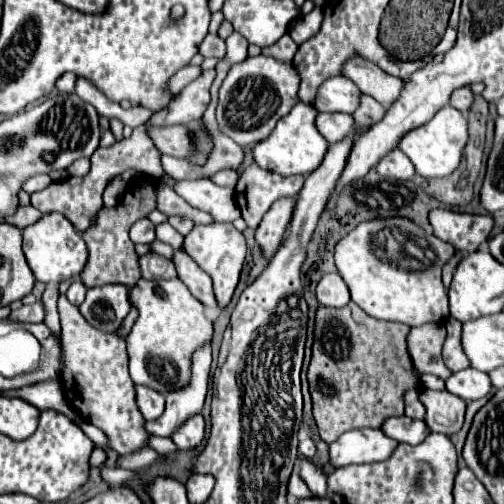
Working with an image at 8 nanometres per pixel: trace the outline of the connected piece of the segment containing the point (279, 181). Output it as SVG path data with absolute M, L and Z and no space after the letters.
M250 165L240 175L236 185L238 207L248 227L256 229L264 213L272 207L272 201L278 201L280 197L296 197L302 185L304 185L304 177L280 177L278 173L260 169L258 165Z

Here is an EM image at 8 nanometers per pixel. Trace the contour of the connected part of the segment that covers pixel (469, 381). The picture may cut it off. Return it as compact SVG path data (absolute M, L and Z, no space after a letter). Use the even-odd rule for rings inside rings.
M464 369L458 373L452 373L452 377L446 379L446 389L464 401L482 399L492 391L492 383L488 373L480 373L478 369Z

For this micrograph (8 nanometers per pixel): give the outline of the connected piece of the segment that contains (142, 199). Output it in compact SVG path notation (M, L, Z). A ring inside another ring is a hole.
M162 175L160 179L152 179L152 177L136 179L124 191L124 199L120 199L120 203L116 207L102 207L96 217L96 223L82 233L82 237L88 245L88 263L86 263L80 279L84 281L86 287L98 287L98 285L108 285L108 283L124 283L128 287L134 287L142 279L140 263L138 263L140 255L136 253L134 243L128 237L128 231L138 219L146 217L150 211L156 209L158 185L174 187L176 179L172 179L170 175Z

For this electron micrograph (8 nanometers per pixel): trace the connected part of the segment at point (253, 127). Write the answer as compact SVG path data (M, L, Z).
M258 55L232 65L218 93L216 119L220 131L240 147L250 147L264 141L272 133L276 121L298 103L298 83L300 77L294 65L276 61L274 57Z

